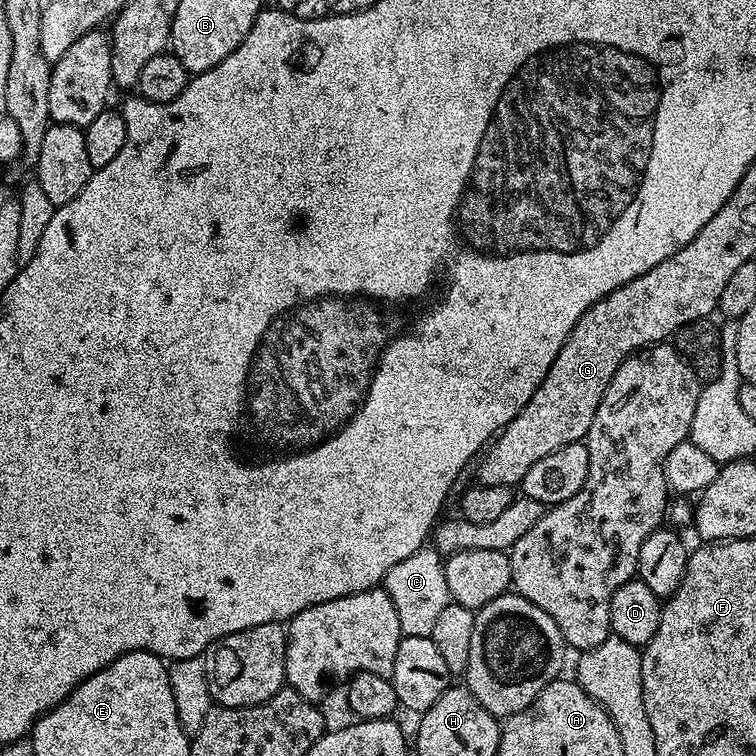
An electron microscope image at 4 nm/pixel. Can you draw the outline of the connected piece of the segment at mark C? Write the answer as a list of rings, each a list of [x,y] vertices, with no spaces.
[[[425,546],[418,549],[410,558],[402,558],[384,575],[382,587],[390,594],[390,602],[394,602],[394,610],[398,610],[398,626],[404,636],[431,636],[434,621],[440,617],[441,611],[452,599],[450,590],[446,590],[445,557],[435,548]]]

